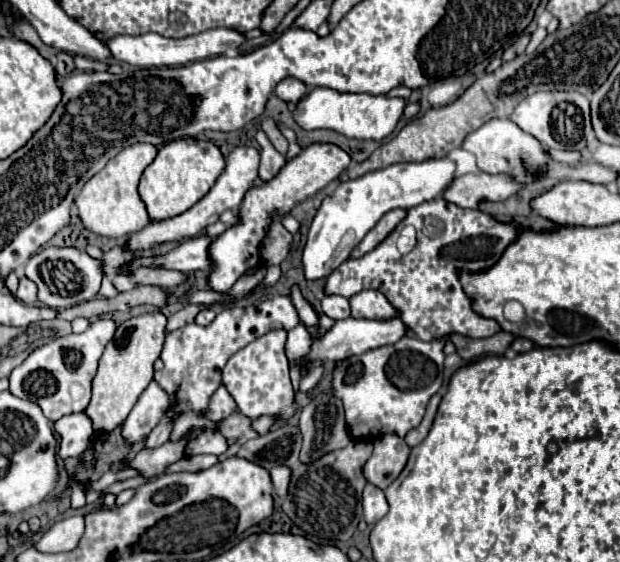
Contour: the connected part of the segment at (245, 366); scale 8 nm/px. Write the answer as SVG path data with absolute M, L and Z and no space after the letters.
M272 330L270 334L264 334L262 338L256 338L246 348L242 348L238 354L230 358L230 362L224 366L224 386L236 400L240 412L248 416L250 420L256 420L260 416L272 416L276 422L290 420L298 412L296 392L290 382L288 374L288 358L286 358L286 330Z

